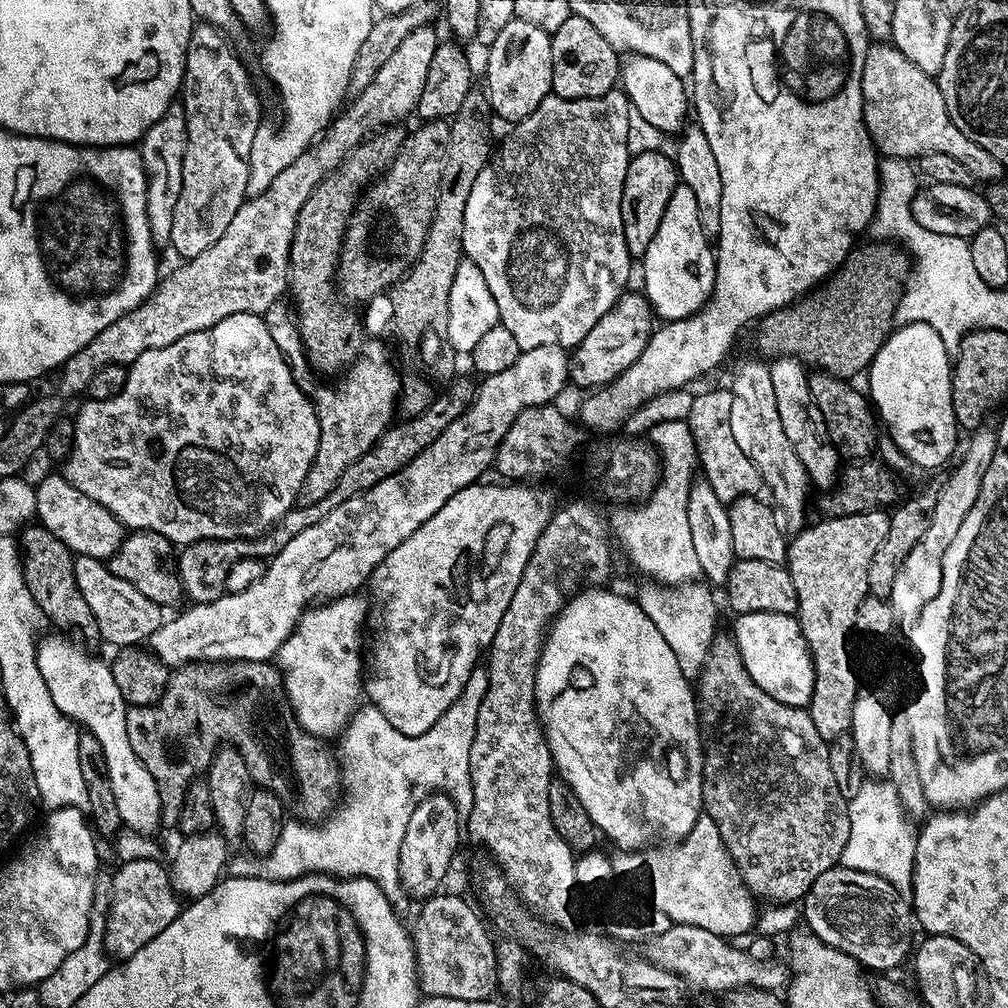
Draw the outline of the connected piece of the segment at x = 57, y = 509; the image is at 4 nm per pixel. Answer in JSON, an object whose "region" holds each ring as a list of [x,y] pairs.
{"region":[[[63,475],[48,476],[41,484],[37,483],[35,489],[36,516],[39,523],[50,530],[54,538],[66,542],[66,546],[77,557],[89,556],[106,562],[122,546],[126,537],[124,523],[110,510],[106,510],[106,506],[82,494],[82,490],[75,488]]]}

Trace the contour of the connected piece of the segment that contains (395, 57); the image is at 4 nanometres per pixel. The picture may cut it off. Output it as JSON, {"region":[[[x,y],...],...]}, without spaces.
{"region":[[[432,26],[419,28],[408,34],[406,38],[402,38],[398,50],[394,50],[394,54],[390,54],[388,61],[382,65],[382,70],[374,74],[374,82],[370,82],[366,90],[355,93],[353,100],[356,101],[352,105],[349,103],[324,129],[316,143],[311,144],[302,154],[298,154],[298,158],[294,158],[294,162],[290,162],[290,166],[286,166],[286,170],[282,170],[282,174],[278,174],[278,178],[274,178],[274,182],[270,182],[270,186],[266,186],[262,194],[248,196],[245,199],[238,214],[230,218],[230,226],[226,226],[226,234],[222,234],[222,238],[218,238],[214,246],[202,250],[202,254],[185,259],[181,263],[184,264],[181,268],[174,269],[165,280],[163,277],[157,283],[155,292],[144,303],[130,310],[130,314],[122,314],[118,322],[112,322],[110,326],[106,326],[106,330],[102,330],[98,338],[90,338],[87,346],[78,350],[78,354],[74,354],[65,362],[58,374],[61,394],[76,396],[79,392],[87,393],[98,368],[109,368],[111,364],[131,366],[139,356],[146,354],[146,350],[158,350],[162,346],[170,346],[170,342],[178,342],[178,338],[186,338],[186,334],[194,334],[198,330],[213,328],[218,322],[222,322],[222,318],[230,318],[234,314],[261,315],[266,310],[270,310],[270,306],[277,304],[283,297],[280,295],[288,292],[288,255],[294,238],[296,219],[306,198],[310,198],[314,186],[318,186],[322,178],[326,178],[347,158],[350,150],[354,150],[354,146],[368,139],[373,132],[387,128],[389,124],[407,121],[407,116],[411,117],[415,113],[418,98],[422,98],[422,90],[426,87],[426,77],[430,71],[430,62],[434,58],[437,43],[438,37]]]}

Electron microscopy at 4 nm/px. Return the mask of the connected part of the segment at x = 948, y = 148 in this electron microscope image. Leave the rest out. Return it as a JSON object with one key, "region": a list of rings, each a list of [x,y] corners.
{"region":[[[869,43],[862,62],[862,98],[864,121],[881,157],[918,158],[922,154],[950,154],[950,158],[958,158],[958,162],[970,170],[976,182],[984,172],[1006,172],[1002,162],[998,162],[990,150],[982,150],[978,142],[970,142],[970,138],[954,126],[939,83],[926,74],[926,70],[918,70],[918,66],[899,52],[895,44]]]}

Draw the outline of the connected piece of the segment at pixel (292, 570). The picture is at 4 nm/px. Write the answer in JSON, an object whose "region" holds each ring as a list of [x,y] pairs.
{"region":[[[559,344],[554,346],[538,346],[537,348],[525,348],[520,353],[520,357],[514,362],[514,366],[510,366],[506,370],[502,370],[493,376],[485,376],[479,382],[476,388],[476,396],[472,400],[471,406],[458,419],[450,422],[450,426],[446,426],[446,430],[442,430],[442,434],[438,434],[438,438],[430,446],[426,446],[426,450],[422,450],[422,454],[418,454],[414,459],[406,465],[401,472],[390,474],[390,478],[382,478],[382,482],[378,482],[374,486],[370,486],[370,490],[366,490],[362,494],[358,494],[354,498],[346,498],[346,502],[342,502],[342,506],[330,510],[330,514],[326,514],[326,518],[322,518],[322,522],[316,522],[314,526],[308,526],[306,530],[302,530],[302,534],[296,534],[282,548],[277,556],[271,557],[267,561],[266,569],[262,579],[254,582],[254,586],[250,586],[241,592],[230,592],[218,597],[214,602],[209,604],[192,604],[188,606],[185,612],[177,614],[173,620],[165,619],[161,623],[160,628],[154,633],[150,639],[151,655],[158,657],[162,663],[169,666],[183,666],[186,664],[199,664],[201,662],[231,662],[233,660],[266,660],[271,661],[276,655],[276,651],[282,646],[282,642],[286,642],[286,638],[296,628],[300,617],[304,615],[306,609],[313,602],[327,602],[335,600],[338,596],[350,596],[361,591],[360,587],[367,585],[372,578],[372,571],[386,558],[386,554],[390,554],[390,550],[394,550],[394,546],[402,546],[402,542],[406,542],[406,538],[410,538],[410,534],[414,534],[414,530],[418,530],[430,518],[434,518],[434,514],[438,514],[438,510],[442,510],[442,506],[446,506],[446,502],[454,494],[458,494],[458,490],[462,490],[466,486],[477,483],[481,479],[480,476],[487,468],[493,467],[496,458],[496,448],[502,442],[502,438],[506,434],[506,430],[510,430],[510,426],[518,418],[518,414],[522,414],[522,410],[533,408],[539,404],[553,403],[557,398],[556,395],[564,388],[564,383],[567,385],[570,380],[570,356],[565,349]]]}

